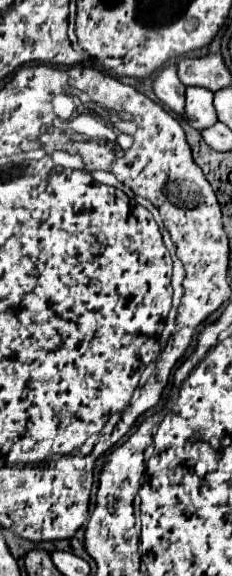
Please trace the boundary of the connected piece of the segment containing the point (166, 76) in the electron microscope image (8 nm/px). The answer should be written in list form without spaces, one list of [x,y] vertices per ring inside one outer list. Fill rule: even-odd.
[[[165,65],[159,71],[159,75],[153,79],[153,93],[173,113],[177,113],[177,115],[183,113],[183,93],[185,93],[185,85],[179,81],[179,77],[175,73],[175,65]]]

